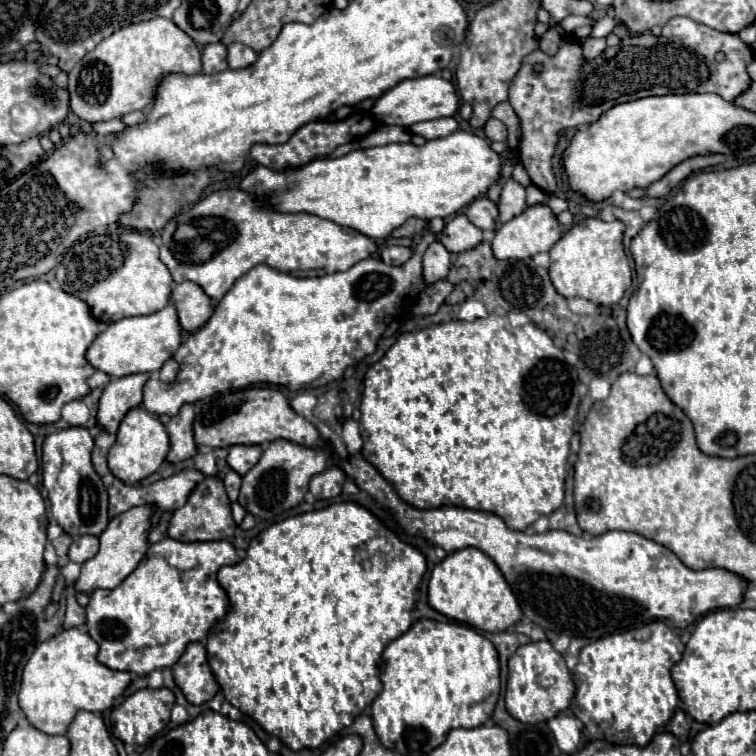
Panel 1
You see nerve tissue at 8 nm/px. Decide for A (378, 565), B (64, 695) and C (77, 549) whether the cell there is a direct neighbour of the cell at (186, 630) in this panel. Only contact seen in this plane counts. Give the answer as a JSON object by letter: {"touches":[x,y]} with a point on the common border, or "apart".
{"A":{"touches":[225,592]},"B":{"touches":[100,661]},"C":"apart"}

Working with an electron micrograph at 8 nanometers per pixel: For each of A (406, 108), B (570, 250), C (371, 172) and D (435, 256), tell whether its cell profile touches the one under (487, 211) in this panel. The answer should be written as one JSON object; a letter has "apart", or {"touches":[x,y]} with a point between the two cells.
{"A":"apart","B":"apart","C":{"touches":[472,201]},"D":"apart"}

